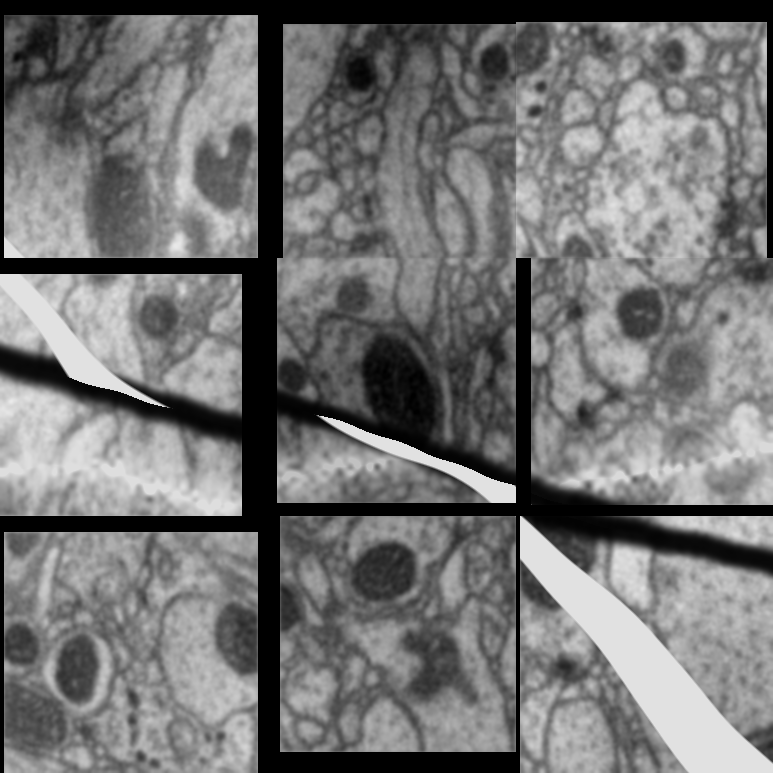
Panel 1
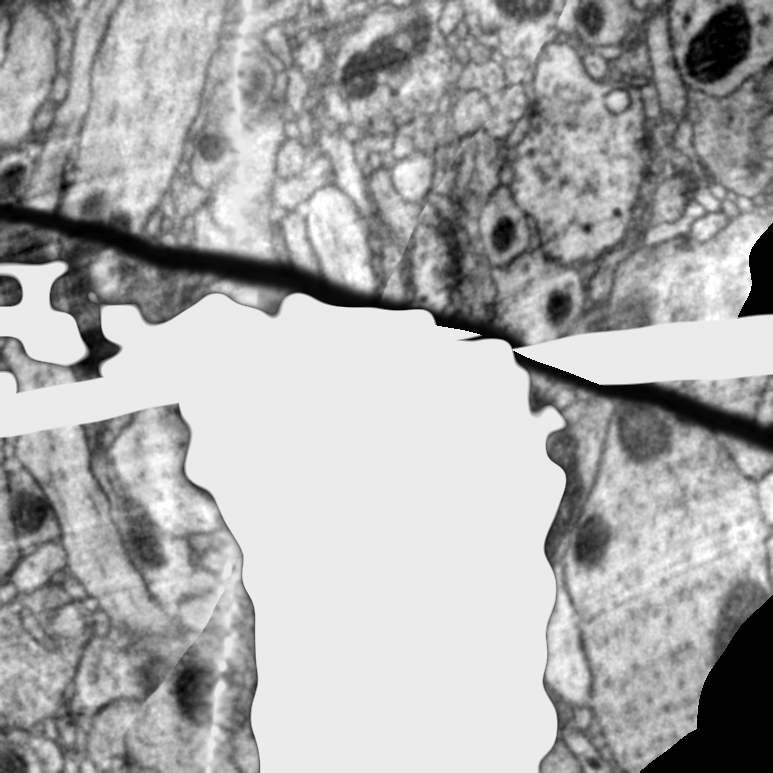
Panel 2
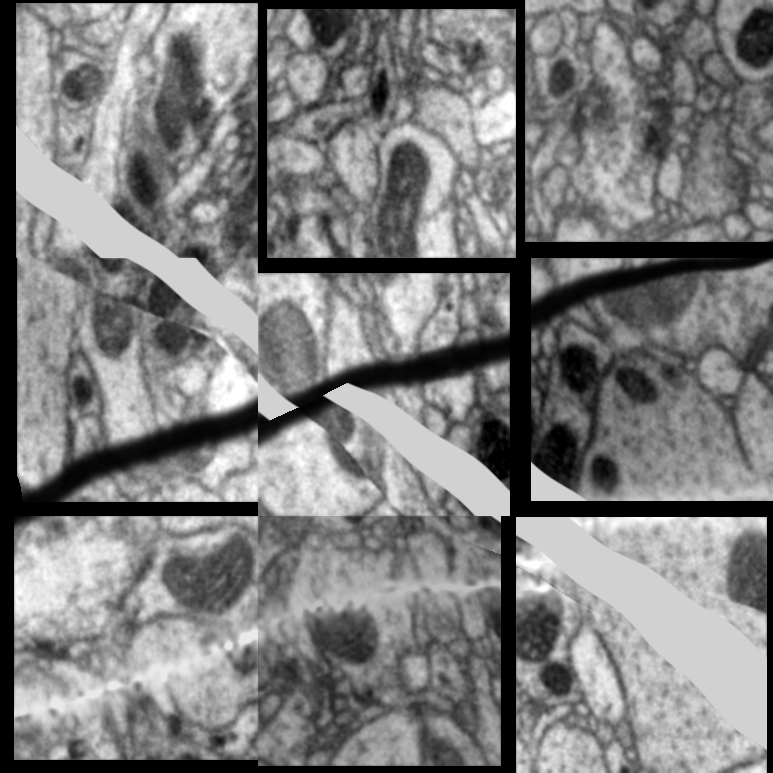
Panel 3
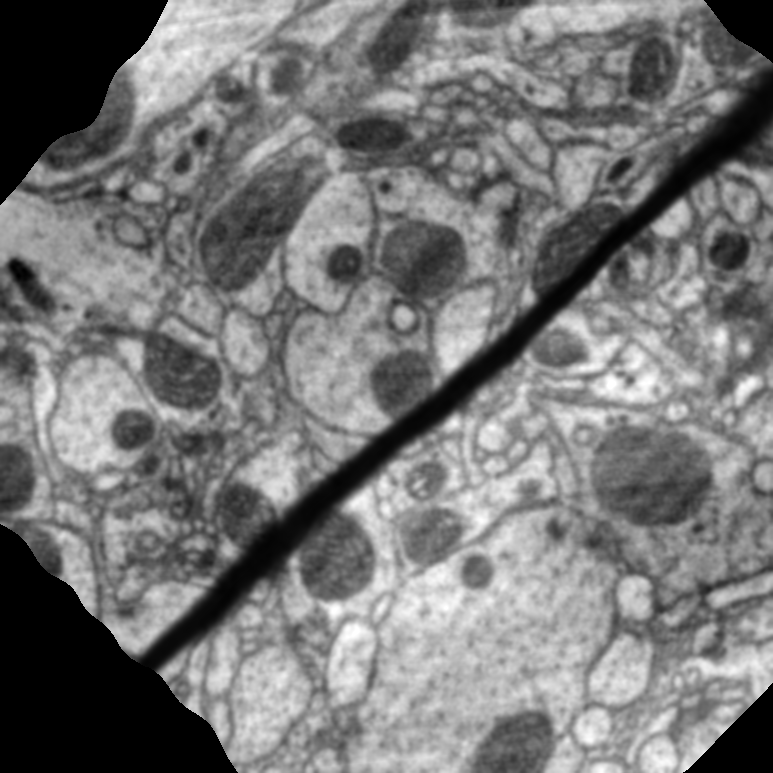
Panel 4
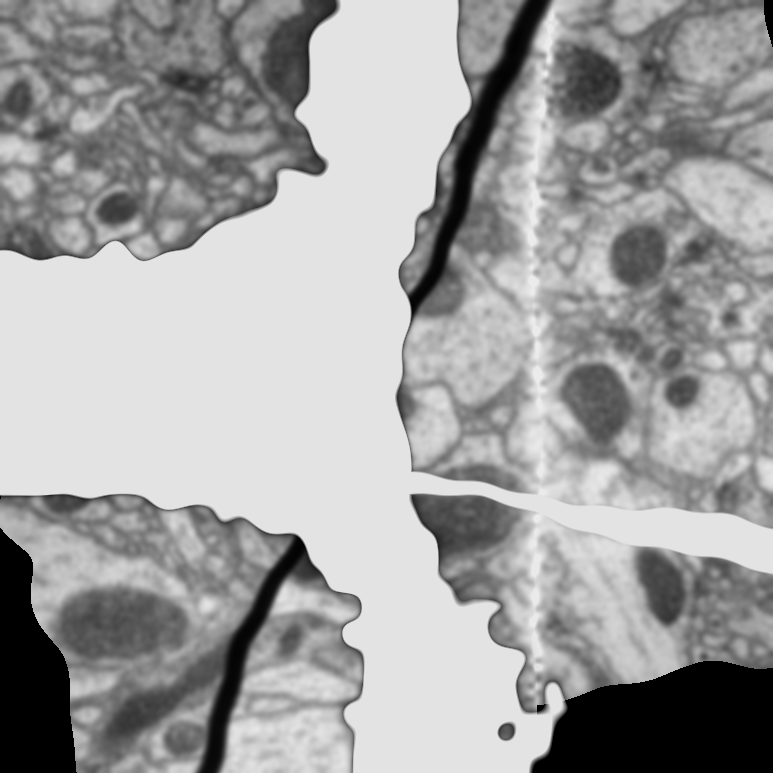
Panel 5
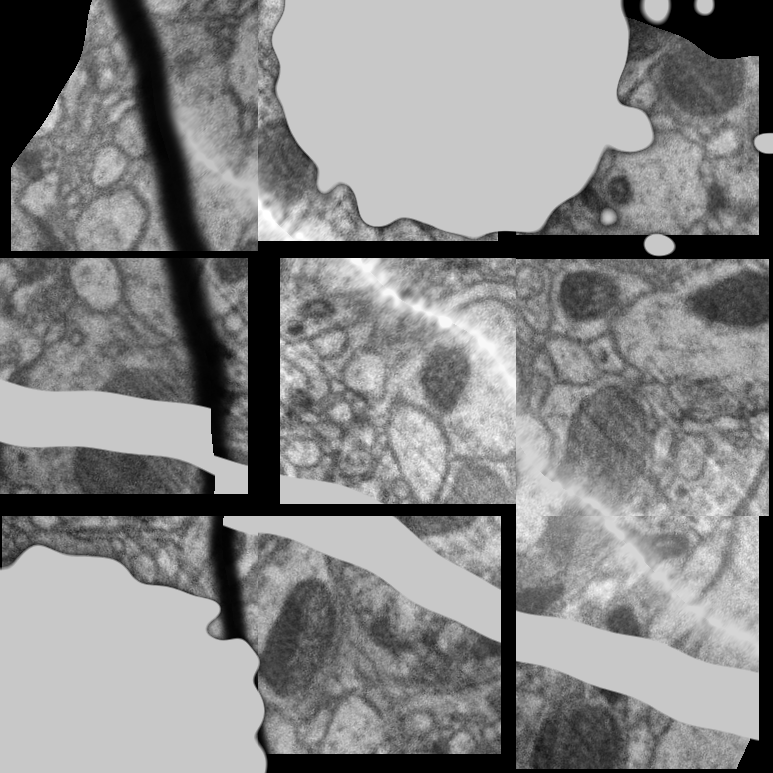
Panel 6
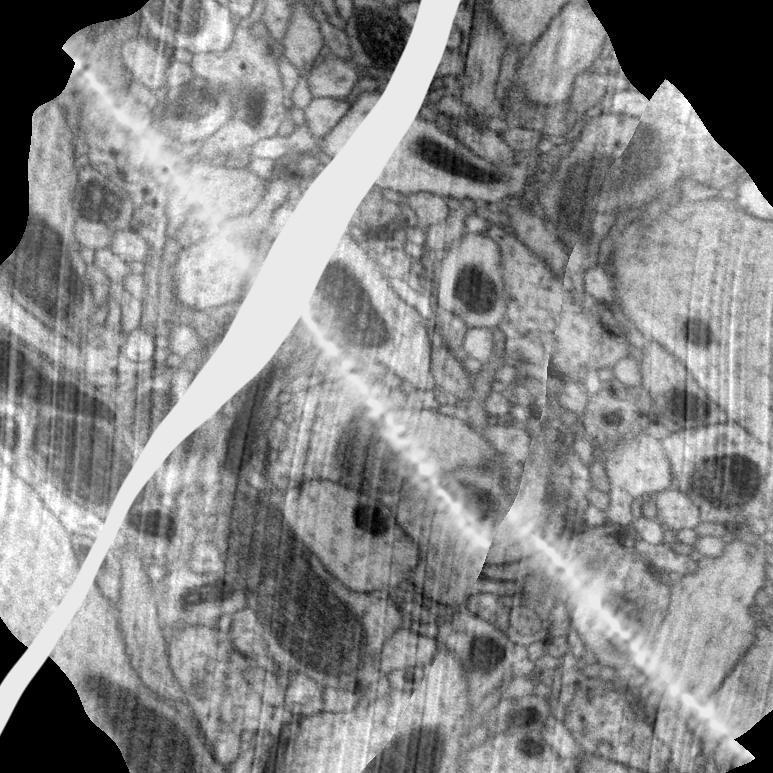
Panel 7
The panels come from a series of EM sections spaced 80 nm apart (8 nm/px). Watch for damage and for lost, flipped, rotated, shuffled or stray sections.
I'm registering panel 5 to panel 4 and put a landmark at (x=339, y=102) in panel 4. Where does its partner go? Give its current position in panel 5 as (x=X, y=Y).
(x=303, y=609)

